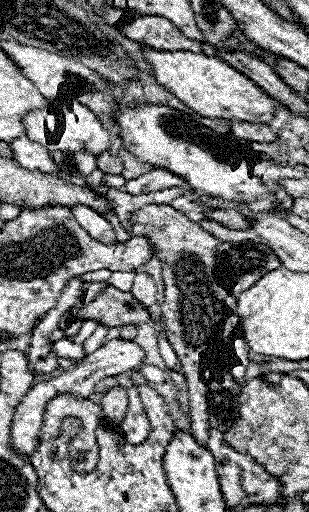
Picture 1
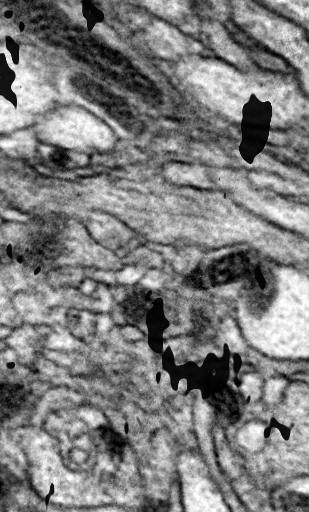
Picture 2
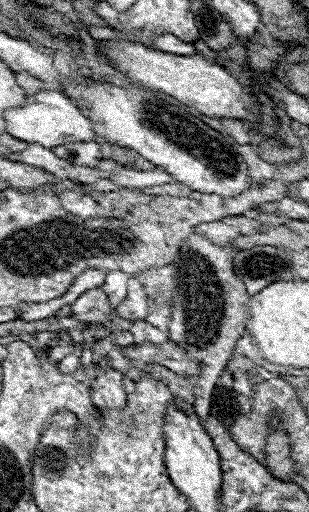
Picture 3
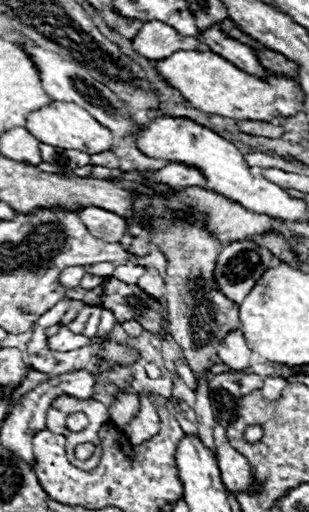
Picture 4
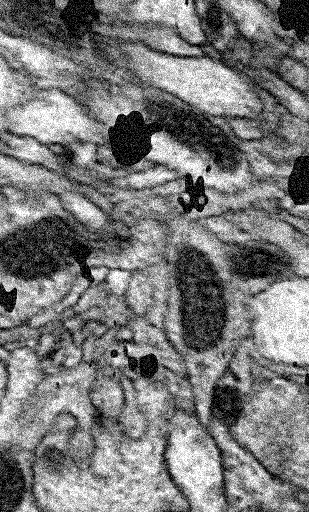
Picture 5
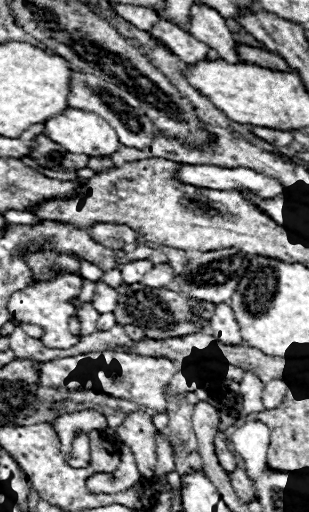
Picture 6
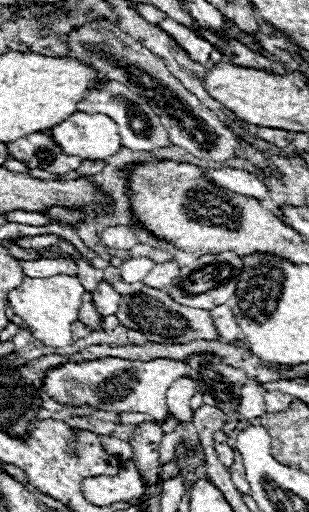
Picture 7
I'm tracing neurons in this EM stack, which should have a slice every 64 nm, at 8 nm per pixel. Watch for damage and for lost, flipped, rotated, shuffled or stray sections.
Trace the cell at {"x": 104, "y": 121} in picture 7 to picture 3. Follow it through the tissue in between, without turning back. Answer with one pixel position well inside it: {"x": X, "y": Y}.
{"x": 49, "y": 119}

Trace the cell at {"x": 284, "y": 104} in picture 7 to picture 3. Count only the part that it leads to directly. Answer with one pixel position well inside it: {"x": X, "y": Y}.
{"x": 210, "y": 88}

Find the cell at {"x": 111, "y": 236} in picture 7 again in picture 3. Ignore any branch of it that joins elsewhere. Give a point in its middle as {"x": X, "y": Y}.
{"x": 76, "y": 201}

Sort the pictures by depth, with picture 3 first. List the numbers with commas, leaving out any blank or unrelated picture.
3, 5, 1, 4, 2, 6, 7

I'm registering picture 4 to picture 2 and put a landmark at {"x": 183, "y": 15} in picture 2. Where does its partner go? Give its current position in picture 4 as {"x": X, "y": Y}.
{"x": 179, "y": 12}

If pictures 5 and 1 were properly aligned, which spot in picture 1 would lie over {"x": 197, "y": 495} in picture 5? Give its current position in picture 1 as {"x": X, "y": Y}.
{"x": 192, "y": 506}

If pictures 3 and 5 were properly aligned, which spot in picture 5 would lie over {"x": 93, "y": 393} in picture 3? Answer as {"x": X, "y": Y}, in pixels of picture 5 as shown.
{"x": 92, "y": 393}

